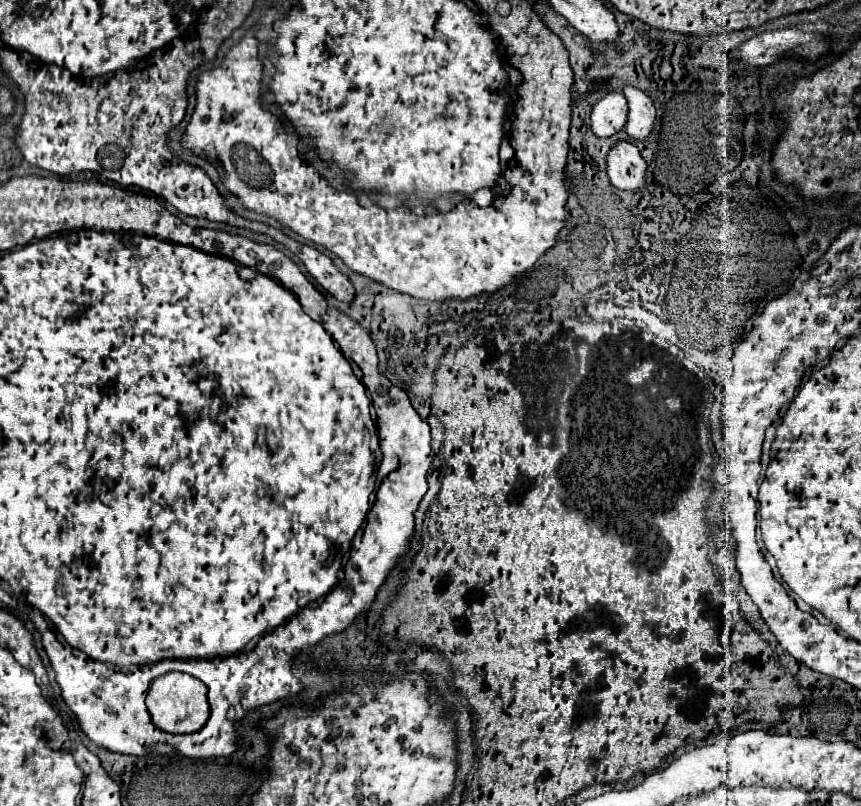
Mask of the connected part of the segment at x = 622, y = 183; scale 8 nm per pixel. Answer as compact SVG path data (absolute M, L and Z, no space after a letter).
M620 140L606 154L606 172L612 186L620 190L636 190L644 184L646 162L632 142Z

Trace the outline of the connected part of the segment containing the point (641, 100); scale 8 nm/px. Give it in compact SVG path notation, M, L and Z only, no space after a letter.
M624 86L622 92L628 100L626 132L632 138L644 140L652 132L652 126L656 122L656 108L652 104L652 98L634 86Z

